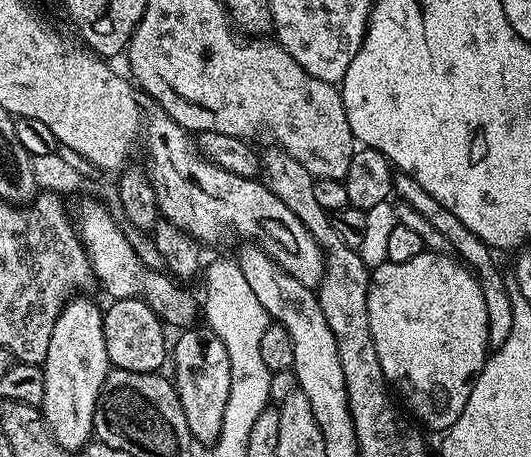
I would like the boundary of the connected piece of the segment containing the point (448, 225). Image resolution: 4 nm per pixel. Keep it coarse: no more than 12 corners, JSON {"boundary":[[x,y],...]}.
{"boundary":[[409,174],[393,191],[425,216],[473,273],[486,301],[489,345],[513,328],[508,284],[491,247]]}

